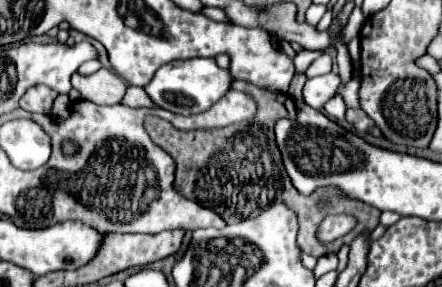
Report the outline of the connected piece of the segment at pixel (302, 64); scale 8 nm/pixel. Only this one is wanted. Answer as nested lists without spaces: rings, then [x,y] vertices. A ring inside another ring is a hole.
[[[305,49],[299,51],[295,57],[295,73],[305,73],[307,67],[321,55],[323,55],[323,51],[305,51]]]

